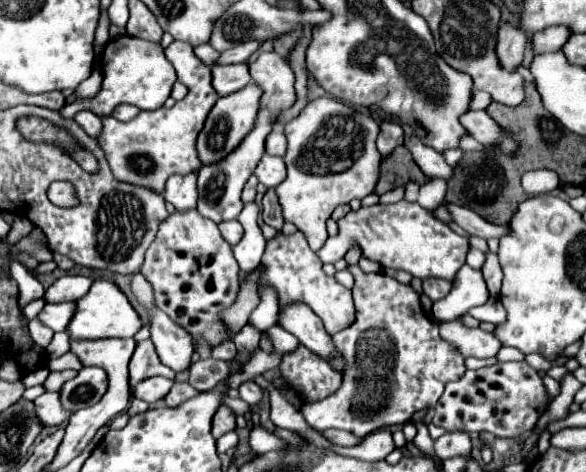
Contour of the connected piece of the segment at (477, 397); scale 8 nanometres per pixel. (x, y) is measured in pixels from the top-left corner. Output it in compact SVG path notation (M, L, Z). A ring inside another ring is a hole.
M526 361L496 363L478 371L468 371L458 381L446 385L434 415L434 425L446 431L488 431L496 437L518 437L534 429L548 405L548 395L540 375Z

